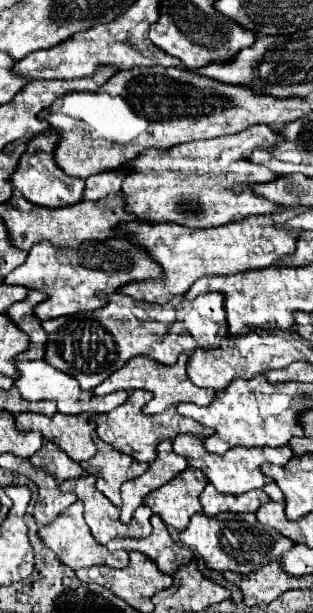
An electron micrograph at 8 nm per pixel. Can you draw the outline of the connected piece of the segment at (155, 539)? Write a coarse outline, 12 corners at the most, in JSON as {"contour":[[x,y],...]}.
{"contour":[[157,514],[151,536],[113,538],[115,550],[145,552],[167,574],[189,564],[193,552],[173,542]]}

